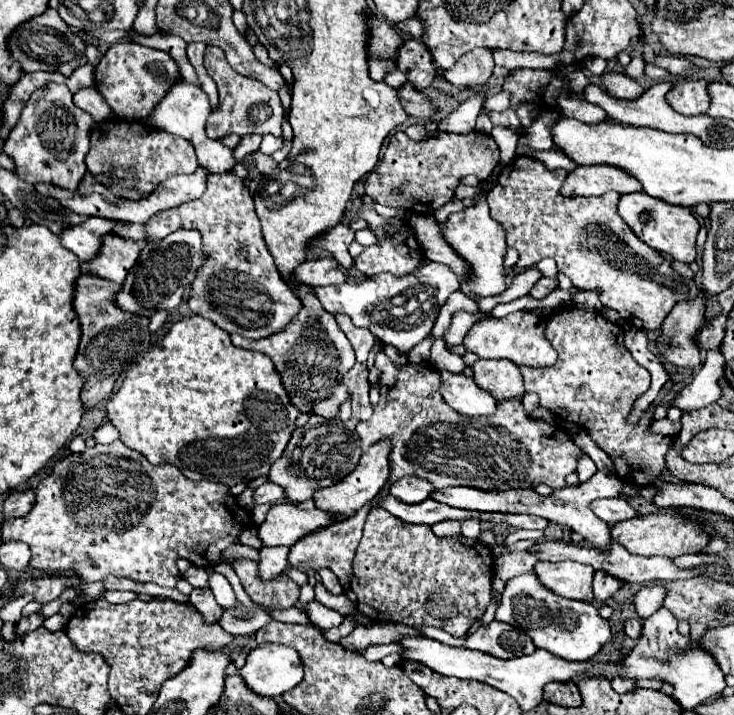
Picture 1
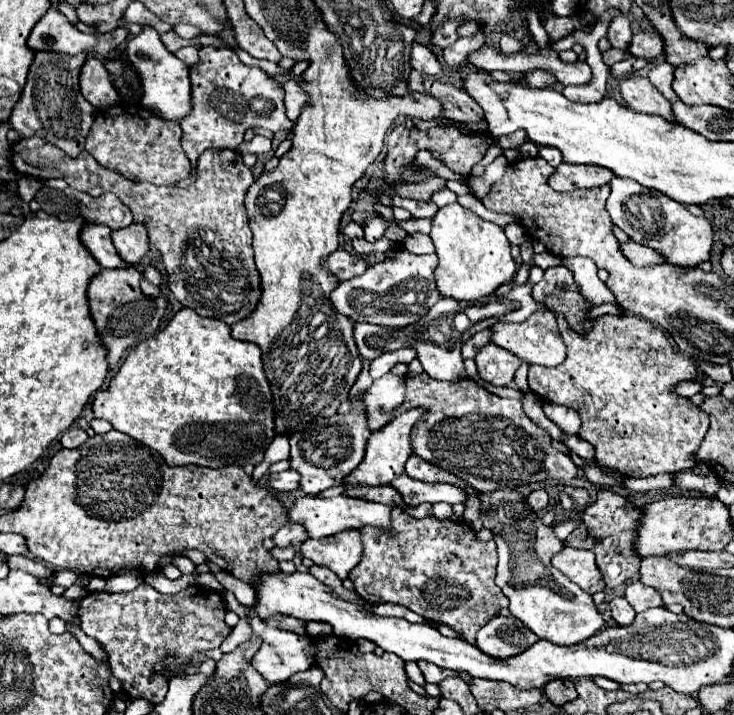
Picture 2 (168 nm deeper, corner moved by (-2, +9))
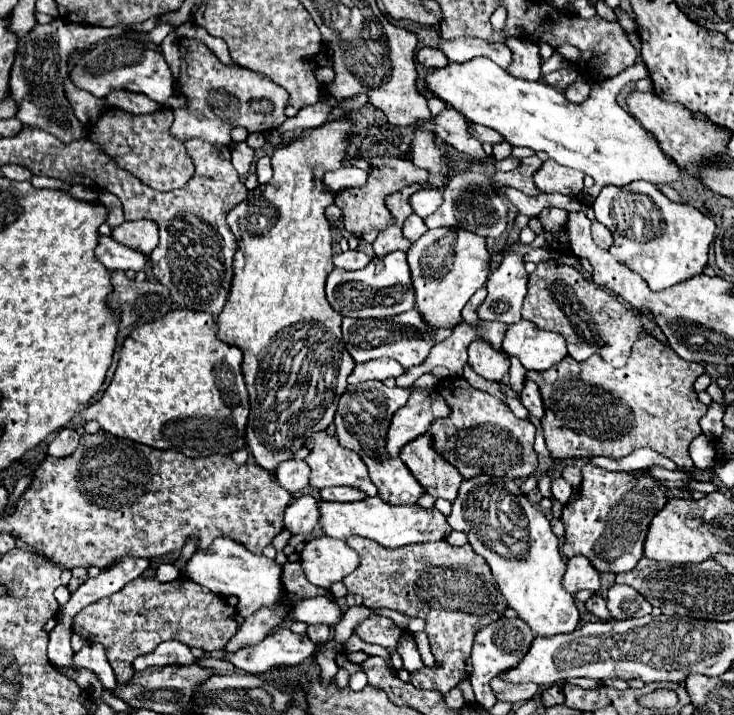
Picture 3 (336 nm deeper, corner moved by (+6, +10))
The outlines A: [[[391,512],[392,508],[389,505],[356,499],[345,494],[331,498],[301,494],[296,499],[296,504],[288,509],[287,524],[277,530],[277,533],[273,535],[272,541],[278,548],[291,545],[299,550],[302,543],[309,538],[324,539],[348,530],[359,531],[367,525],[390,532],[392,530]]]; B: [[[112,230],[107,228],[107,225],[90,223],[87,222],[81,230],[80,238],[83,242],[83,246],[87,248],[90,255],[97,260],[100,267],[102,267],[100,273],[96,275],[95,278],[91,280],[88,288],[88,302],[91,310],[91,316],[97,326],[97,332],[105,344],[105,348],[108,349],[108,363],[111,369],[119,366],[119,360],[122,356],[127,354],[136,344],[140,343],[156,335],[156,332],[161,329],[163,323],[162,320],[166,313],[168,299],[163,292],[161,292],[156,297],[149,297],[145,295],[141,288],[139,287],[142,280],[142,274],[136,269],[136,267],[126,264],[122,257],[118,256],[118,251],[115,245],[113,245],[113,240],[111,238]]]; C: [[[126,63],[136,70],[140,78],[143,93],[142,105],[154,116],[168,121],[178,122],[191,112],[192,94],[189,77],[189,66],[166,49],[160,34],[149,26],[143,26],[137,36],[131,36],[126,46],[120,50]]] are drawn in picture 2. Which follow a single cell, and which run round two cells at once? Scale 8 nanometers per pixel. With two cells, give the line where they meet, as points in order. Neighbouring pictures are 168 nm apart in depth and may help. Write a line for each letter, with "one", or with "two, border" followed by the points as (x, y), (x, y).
A: two, border (288, 522), (300, 523), (310, 537)
B: two, border (131, 266), (116, 268), (102, 268)
C: one

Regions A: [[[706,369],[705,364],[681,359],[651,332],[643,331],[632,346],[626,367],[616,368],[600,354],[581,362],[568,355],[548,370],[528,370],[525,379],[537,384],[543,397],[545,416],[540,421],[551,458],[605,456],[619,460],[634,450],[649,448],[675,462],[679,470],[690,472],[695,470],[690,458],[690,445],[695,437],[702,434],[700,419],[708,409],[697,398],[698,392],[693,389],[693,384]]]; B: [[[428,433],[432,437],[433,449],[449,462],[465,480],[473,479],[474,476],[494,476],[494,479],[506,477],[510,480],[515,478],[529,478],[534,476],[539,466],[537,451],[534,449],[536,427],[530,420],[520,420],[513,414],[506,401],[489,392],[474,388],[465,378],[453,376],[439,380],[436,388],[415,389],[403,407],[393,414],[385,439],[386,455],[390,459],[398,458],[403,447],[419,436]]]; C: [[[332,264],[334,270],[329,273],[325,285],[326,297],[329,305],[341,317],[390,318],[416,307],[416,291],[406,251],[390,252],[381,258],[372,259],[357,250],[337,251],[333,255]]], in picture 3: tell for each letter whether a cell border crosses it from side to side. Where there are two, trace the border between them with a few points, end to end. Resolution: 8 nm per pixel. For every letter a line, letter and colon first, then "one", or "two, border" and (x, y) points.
A: one
B: two, border (436, 388), (436, 391), (449, 408), (449, 412), (436, 419), (426, 429), (427, 432)
C: two, border (371, 259), (360, 269), (334, 268)

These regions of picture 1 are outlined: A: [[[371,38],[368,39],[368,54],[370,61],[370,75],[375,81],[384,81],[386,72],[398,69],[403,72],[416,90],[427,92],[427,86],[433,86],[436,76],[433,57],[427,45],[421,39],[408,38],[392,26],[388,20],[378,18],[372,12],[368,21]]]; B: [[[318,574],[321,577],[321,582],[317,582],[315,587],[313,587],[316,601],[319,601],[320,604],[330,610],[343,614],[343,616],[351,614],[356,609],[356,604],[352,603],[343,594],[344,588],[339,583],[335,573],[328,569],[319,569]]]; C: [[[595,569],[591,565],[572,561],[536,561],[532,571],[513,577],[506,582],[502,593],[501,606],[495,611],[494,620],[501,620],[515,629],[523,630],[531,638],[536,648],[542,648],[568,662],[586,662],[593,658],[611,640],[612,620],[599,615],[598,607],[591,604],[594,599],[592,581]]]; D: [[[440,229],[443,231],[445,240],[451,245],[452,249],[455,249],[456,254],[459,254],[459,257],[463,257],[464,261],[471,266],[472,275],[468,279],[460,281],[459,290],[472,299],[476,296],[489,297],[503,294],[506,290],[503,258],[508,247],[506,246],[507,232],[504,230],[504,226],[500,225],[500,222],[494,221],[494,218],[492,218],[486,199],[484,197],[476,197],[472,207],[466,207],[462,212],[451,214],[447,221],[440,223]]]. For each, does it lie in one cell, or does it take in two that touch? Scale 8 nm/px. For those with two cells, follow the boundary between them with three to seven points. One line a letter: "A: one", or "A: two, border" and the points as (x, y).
A: two, border (405, 37), (396, 48), (394, 57), (394, 66), (396, 68)
B: two, border (321, 582), (331, 593), (342, 594)
C: two, border (532, 571), (538, 581), (553, 592), (563, 597), (590, 602)
D: one

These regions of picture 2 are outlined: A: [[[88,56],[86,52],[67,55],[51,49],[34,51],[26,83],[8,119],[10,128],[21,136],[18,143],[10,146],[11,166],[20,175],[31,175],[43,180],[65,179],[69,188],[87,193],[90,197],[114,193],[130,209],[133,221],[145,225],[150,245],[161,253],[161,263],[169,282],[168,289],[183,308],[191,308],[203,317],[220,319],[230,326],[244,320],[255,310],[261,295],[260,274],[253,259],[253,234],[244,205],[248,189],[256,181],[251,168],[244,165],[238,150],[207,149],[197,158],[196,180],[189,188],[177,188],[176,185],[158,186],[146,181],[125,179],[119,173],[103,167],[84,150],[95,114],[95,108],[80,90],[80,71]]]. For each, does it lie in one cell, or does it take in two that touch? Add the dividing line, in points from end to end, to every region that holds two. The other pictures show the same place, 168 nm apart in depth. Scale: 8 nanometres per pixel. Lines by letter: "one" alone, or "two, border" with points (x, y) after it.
A: two, border (21, 138), (33, 135), (41, 136), (69, 156), (76, 156), (84, 150)

